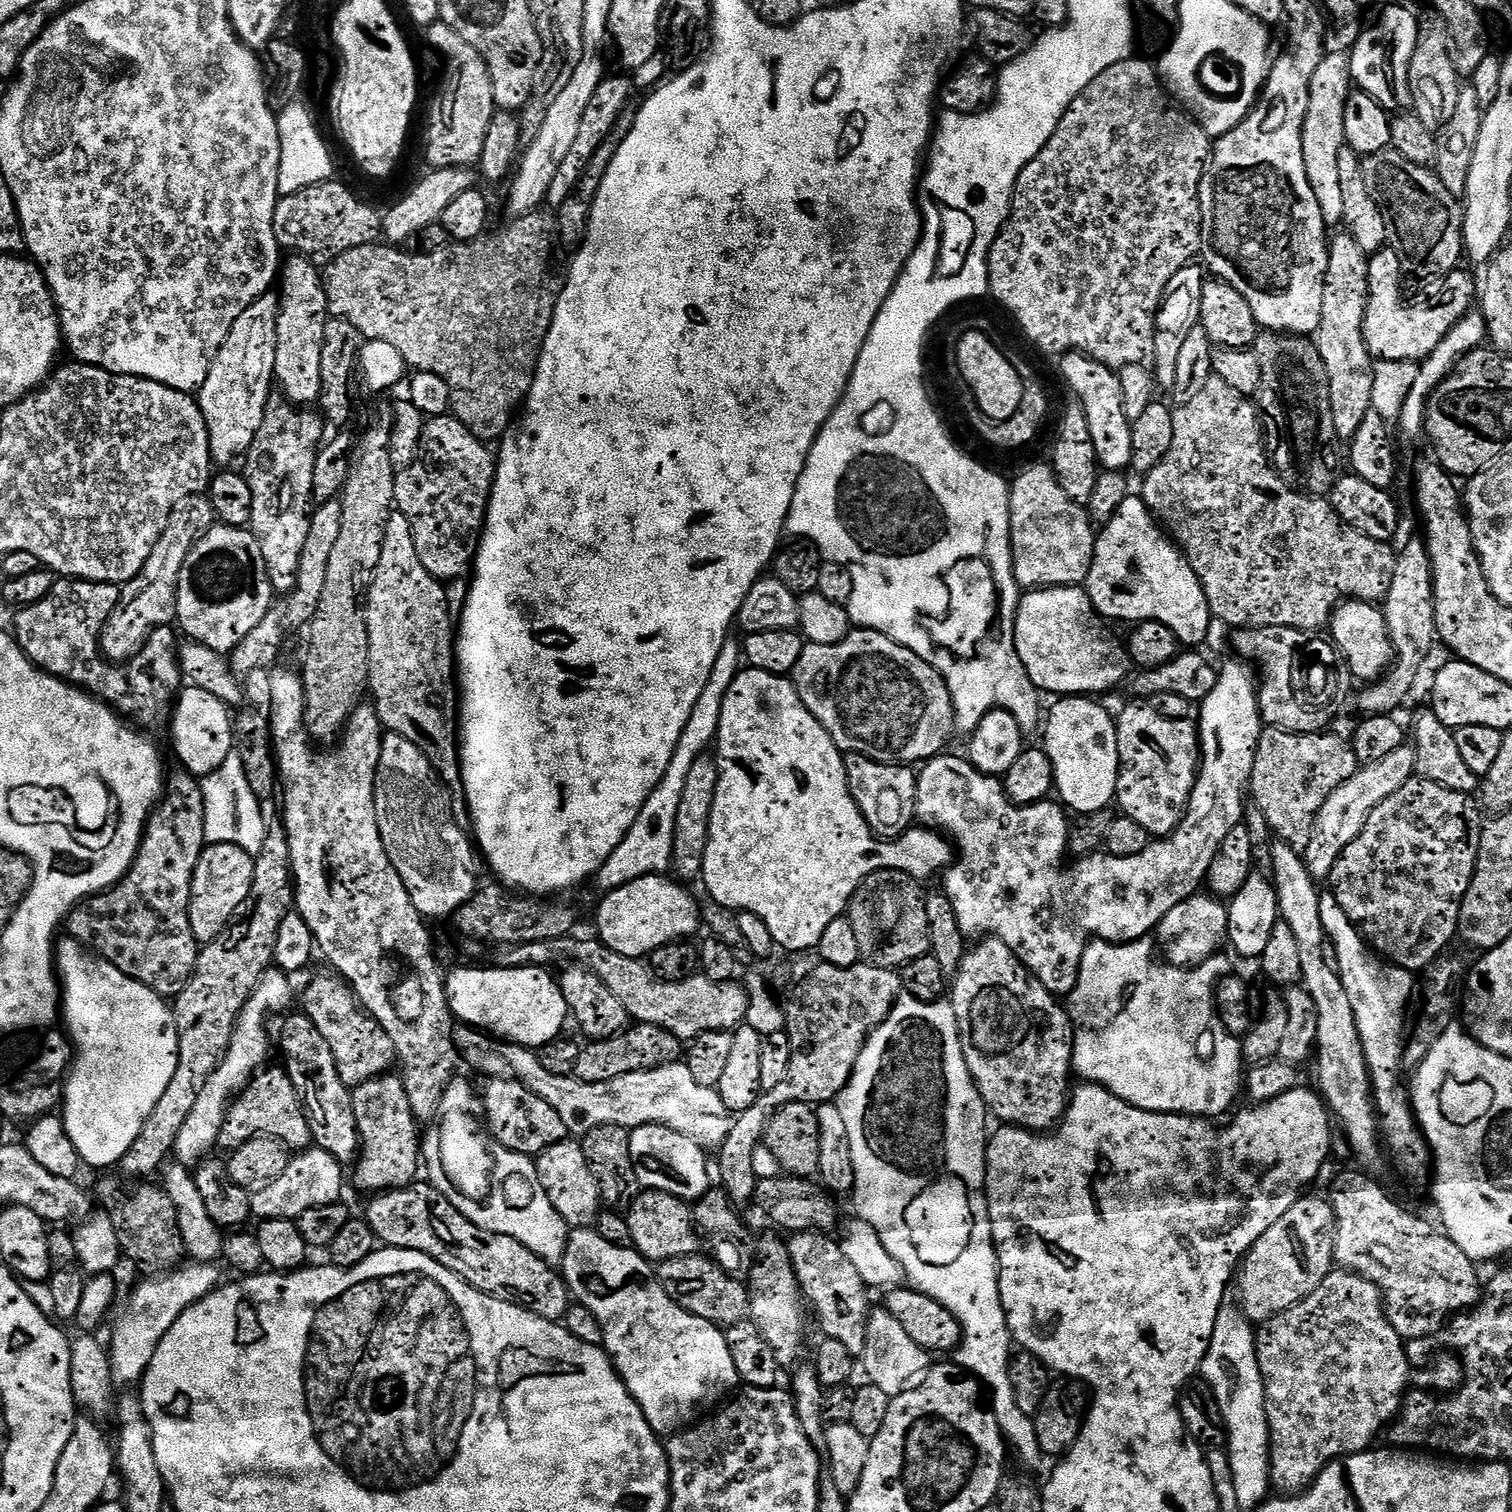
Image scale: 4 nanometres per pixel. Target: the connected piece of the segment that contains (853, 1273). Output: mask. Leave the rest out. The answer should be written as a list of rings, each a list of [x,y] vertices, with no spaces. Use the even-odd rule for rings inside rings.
[[[798,1232],[787,1237],[790,1258],[803,1292],[803,1298],[816,1311],[821,1333],[842,1342],[855,1358],[863,1357],[866,1350],[867,1324],[870,1313],[870,1289],[862,1274],[846,1258],[840,1240],[822,1232]]]

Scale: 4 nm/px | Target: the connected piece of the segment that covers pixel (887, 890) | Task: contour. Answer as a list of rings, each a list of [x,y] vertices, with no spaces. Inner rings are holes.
[[[883,868],[871,872],[848,904],[846,919],[854,926],[858,950],[867,963],[879,968],[903,969],[914,958],[931,953],[930,922],[926,922],[926,892],[911,872]]]

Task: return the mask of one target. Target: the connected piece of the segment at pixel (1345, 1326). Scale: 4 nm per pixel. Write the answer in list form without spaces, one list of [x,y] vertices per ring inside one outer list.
[[[1334,1270],[1324,1279],[1322,1286],[1314,1290],[1302,1302],[1290,1306],[1282,1314],[1278,1314],[1273,1320],[1265,1320],[1259,1325],[1256,1332],[1256,1357],[1258,1366],[1262,1370],[1264,1379],[1264,1393],[1266,1394],[1266,1418],[1268,1419],[1268,1433],[1272,1443],[1272,1478],[1271,1487],[1280,1494],[1299,1494],[1316,1480],[1316,1476],[1331,1460],[1339,1460],[1342,1456],[1353,1456],[1359,1452],[1369,1451],[1377,1443],[1376,1435],[1383,1433],[1391,1425],[1392,1421],[1400,1414],[1400,1409],[1409,1391],[1408,1372],[1410,1365],[1407,1358],[1404,1337],[1390,1326],[1388,1316],[1384,1312],[1384,1299],[1380,1297],[1378,1286],[1370,1282],[1357,1272],[1347,1270]]]

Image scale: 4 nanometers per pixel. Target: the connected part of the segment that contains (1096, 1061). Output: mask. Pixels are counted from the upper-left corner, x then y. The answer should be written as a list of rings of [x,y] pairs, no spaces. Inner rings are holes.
[[[1148,938],[1134,940],[1131,944],[1110,944],[1107,940],[1096,940],[1089,943],[1079,966],[1075,988],[1068,996],[1069,1016],[1073,1026],[1072,1067],[1073,1073],[1087,1083],[1100,1084],[1118,1098],[1138,1109],[1148,1112],[1174,1113],[1176,1115],[1216,1118],[1226,1113],[1233,1104],[1238,1090],[1242,1088],[1244,1069],[1243,1045],[1241,1039],[1229,1031],[1222,1022],[1215,1008],[1216,986],[1233,971],[1232,964],[1224,954],[1211,956],[1199,968],[1180,968],[1164,960],[1156,961],[1155,943]]]

